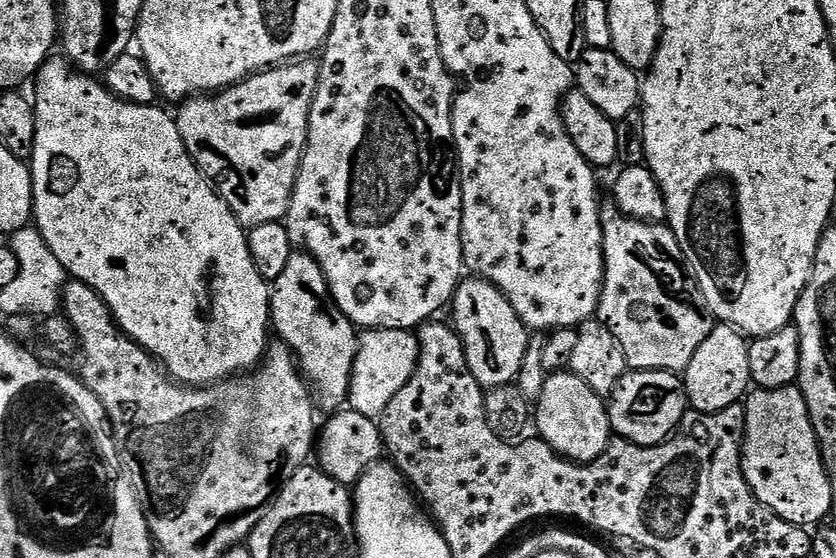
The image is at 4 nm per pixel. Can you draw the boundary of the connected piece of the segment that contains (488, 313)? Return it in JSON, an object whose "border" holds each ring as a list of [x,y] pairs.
{"border":[[[464,278],[456,288],[450,308],[456,311],[454,328],[464,344],[466,362],[480,387],[487,390],[515,385],[526,358],[530,329],[518,318],[514,306],[510,306],[508,299],[489,280]]]}

